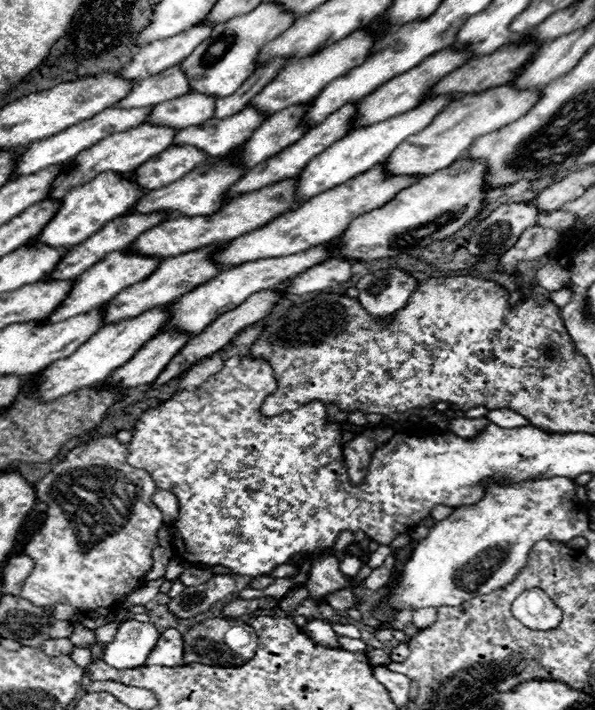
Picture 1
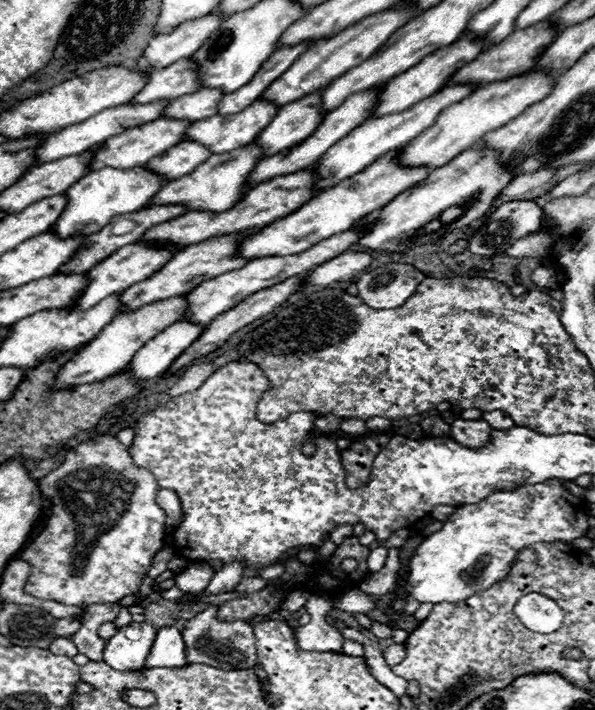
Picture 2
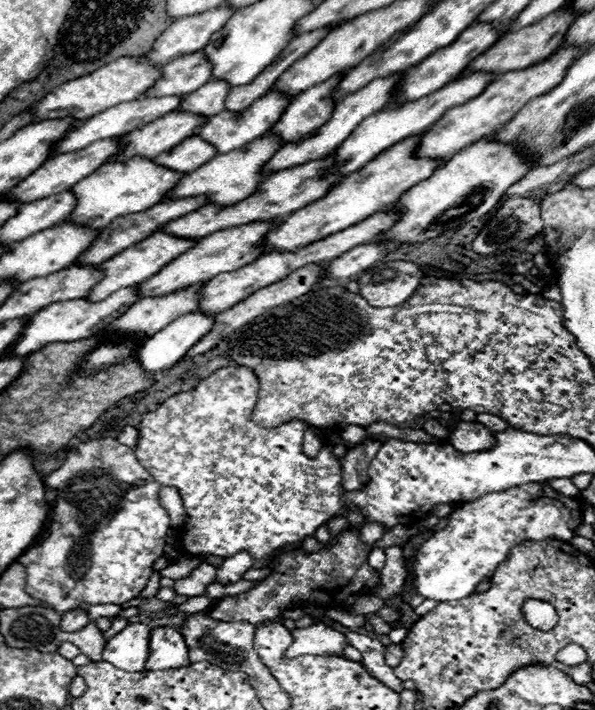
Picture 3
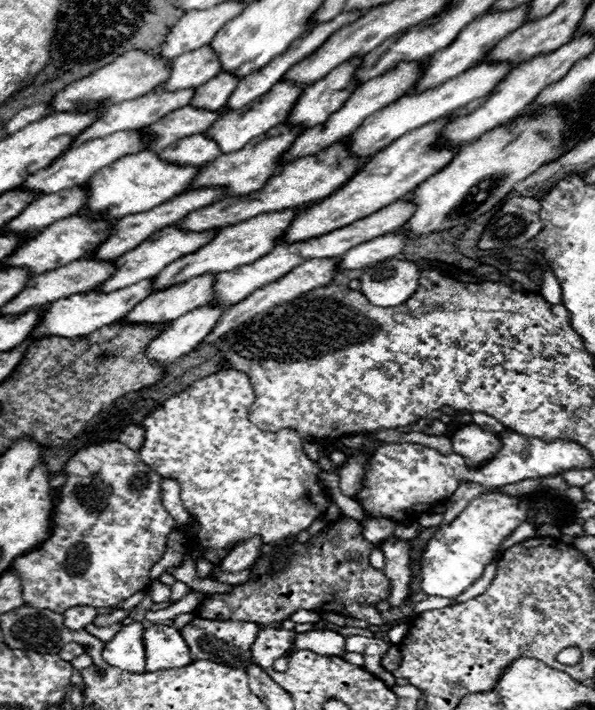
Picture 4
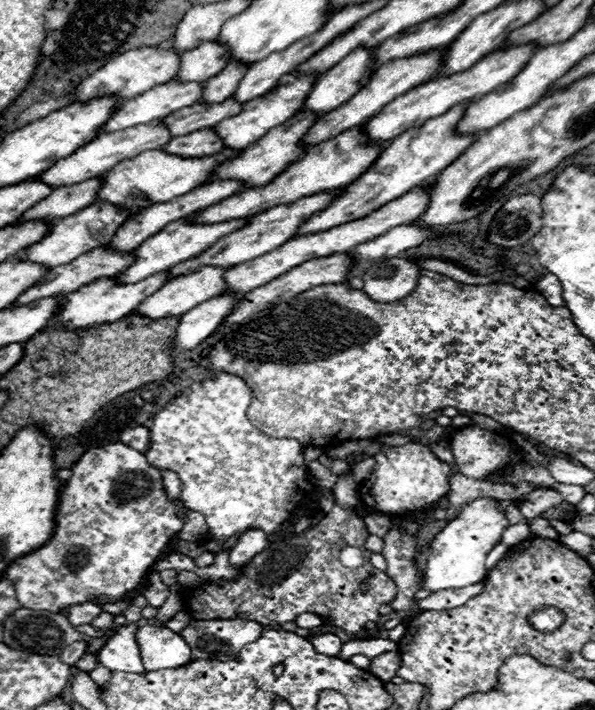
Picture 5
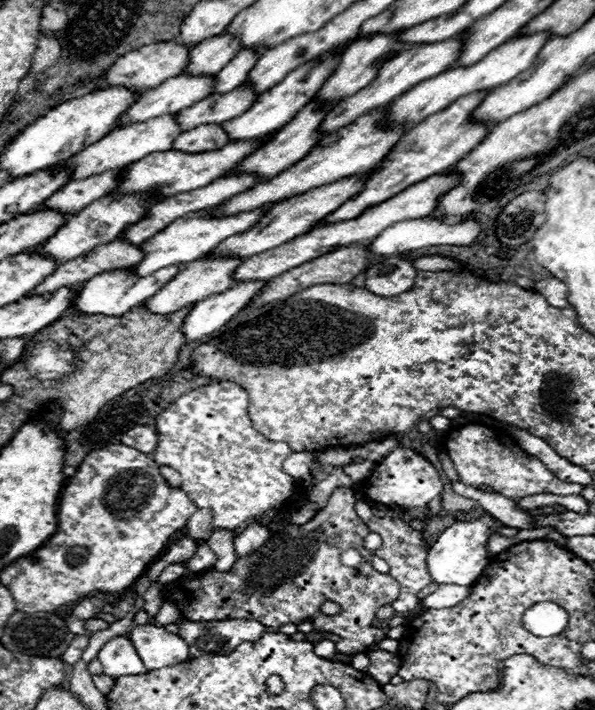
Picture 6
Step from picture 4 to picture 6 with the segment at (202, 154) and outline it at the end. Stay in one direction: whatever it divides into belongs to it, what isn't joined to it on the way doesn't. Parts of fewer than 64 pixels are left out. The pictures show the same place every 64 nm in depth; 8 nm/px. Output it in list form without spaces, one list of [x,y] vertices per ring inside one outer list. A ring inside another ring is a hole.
[[[198,126],[198,130],[190,130],[190,134],[180,134],[174,138],[174,148],[186,154],[198,154],[198,152],[210,152],[218,150],[228,142],[226,132],[222,126]]]

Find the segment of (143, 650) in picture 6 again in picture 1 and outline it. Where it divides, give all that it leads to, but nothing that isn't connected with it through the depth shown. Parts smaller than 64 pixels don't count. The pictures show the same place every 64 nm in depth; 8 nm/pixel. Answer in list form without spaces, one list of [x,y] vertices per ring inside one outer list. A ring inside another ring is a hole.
[[[168,628],[160,634],[160,642],[156,642],[146,666],[182,666],[184,664],[184,640],[176,628]]]

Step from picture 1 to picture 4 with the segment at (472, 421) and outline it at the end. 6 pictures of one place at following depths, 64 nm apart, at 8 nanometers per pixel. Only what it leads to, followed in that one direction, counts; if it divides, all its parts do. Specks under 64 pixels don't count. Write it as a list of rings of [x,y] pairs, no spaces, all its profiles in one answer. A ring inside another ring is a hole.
[[[462,424],[452,436],[452,448],[456,454],[468,460],[468,466],[482,464],[498,452],[500,440],[494,432],[486,432],[476,424]]]

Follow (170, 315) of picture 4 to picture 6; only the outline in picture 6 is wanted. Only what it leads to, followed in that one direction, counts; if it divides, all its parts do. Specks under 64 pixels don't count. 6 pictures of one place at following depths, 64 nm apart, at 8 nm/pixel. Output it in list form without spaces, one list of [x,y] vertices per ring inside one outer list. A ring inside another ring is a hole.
[[[204,256],[198,258],[198,262],[190,262],[184,266],[184,270],[180,270],[162,290],[158,290],[158,294],[154,294],[154,298],[148,298],[144,302],[144,306],[152,312],[152,314],[172,314],[176,310],[182,310],[186,306],[194,306],[196,302],[212,296],[212,294],[220,294],[224,290],[232,288],[232,278],[230,274],[234,272],[234,268],[240,266],[240,258],[218,258],[218,260],[206,260]]]

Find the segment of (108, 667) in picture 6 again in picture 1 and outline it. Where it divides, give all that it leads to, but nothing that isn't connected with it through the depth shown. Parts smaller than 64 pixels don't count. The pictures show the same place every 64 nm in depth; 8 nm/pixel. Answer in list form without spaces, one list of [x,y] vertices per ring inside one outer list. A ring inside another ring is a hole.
[[[124,622],[118,626],[114,640],[104,648],[104,662],[118,670],[144,666],[158,638],[160,632],[150,622]]]

